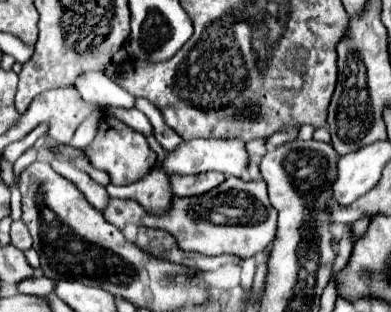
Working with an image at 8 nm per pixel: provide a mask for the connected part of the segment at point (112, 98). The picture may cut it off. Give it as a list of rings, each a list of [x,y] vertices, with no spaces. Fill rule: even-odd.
[[[104,72],[84,74],[82,80],[76,82],[80,96],[88,104],[96,104],[100,108],[132,108],[134,96],[126,92],[122,86],[112,82]]]

